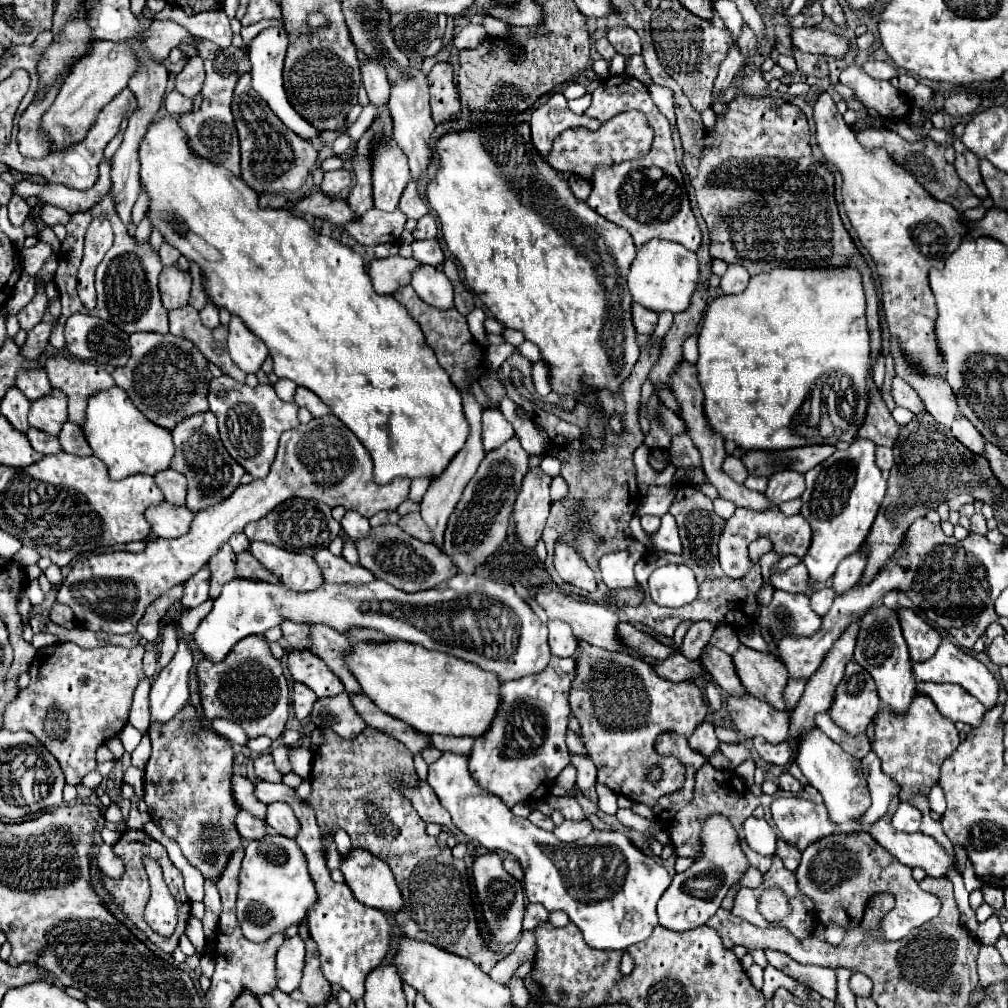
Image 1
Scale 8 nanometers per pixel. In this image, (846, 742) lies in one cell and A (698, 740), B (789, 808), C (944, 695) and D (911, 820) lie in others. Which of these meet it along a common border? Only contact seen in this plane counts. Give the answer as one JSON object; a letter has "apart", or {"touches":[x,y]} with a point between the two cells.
{"A":"apart","B":"apart","C":"apart","D":"apart"}

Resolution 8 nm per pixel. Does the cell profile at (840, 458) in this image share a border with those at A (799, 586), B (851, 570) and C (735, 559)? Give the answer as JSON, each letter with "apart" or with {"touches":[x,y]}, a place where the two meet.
{"A":{"touches":[807,572]},"B":{"touches":[843,560]},"C":{"touches":[811,534]}}

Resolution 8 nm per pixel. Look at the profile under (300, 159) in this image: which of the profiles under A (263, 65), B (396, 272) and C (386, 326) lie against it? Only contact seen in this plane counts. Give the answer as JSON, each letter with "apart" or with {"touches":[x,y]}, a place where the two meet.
{"A":{"touches":[275,113]},"B":"apart","C":{"touches":[249,186]}}

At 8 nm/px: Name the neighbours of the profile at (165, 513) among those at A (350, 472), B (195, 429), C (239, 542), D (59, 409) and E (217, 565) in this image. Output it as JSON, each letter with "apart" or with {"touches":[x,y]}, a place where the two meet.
{"A":{"touches":[182,536]},"B":{"touches":[189,509]},"C":"apart","D":"apart","E":"apart"}

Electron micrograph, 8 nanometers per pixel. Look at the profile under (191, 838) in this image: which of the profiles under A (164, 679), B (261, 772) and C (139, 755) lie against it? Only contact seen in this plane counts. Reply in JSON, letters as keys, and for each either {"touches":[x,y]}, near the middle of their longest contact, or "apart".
{"A":{"touches":[170,718]},"B":"apart","C":{"touches":[150,747]}}

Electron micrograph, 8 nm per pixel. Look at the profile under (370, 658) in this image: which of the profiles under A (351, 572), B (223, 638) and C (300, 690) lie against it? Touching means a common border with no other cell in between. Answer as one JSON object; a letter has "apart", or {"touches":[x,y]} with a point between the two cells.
{"A":"apart","B":{"touches":[451,655]},"C":"apart"}

